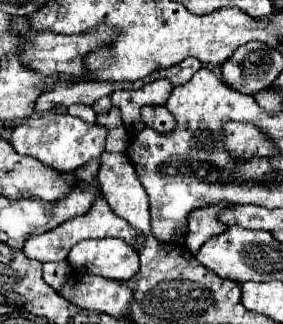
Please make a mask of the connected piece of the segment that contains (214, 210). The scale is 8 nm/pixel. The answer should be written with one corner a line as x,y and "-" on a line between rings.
220,202
216,206
208,206
208,208
198,208
188,216
188,234
186,234
186,246
190,248
190,252
198,252
200,246
212,238
218,236
220,232
226,230
226,226
222,226
218,222
218,212
222,210
222,206
228,206
226,202

